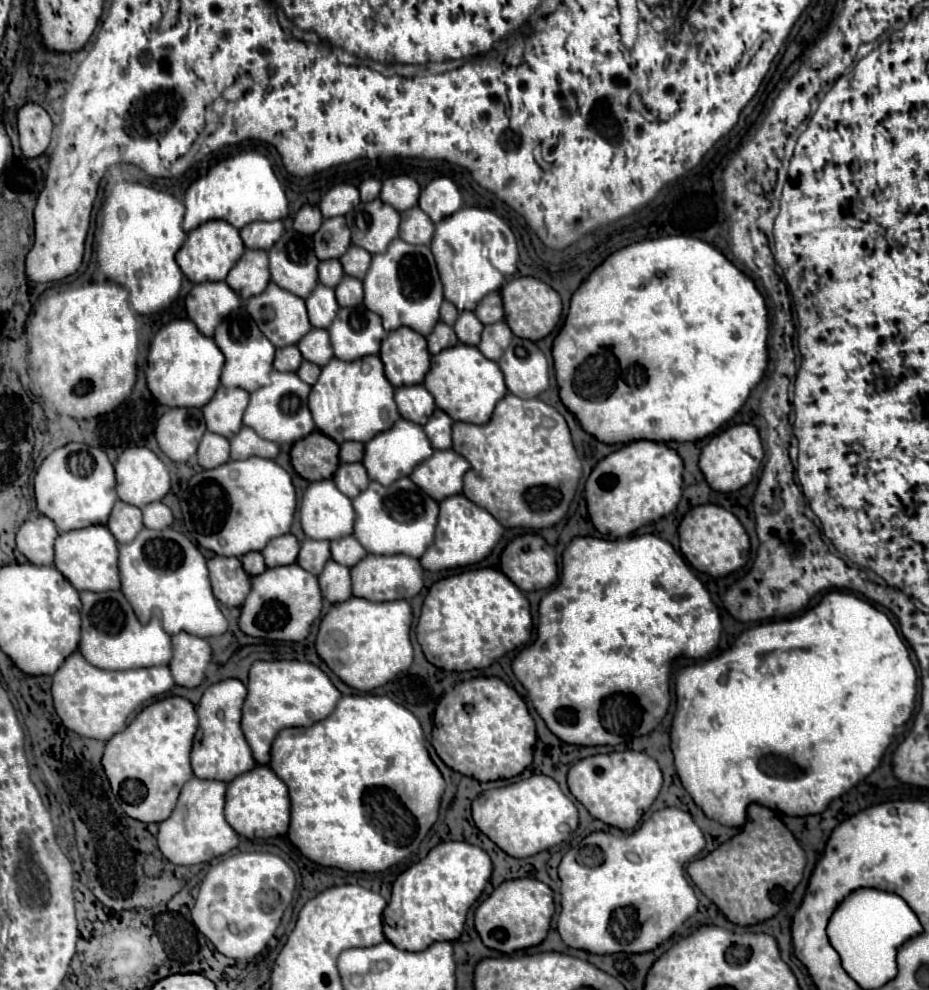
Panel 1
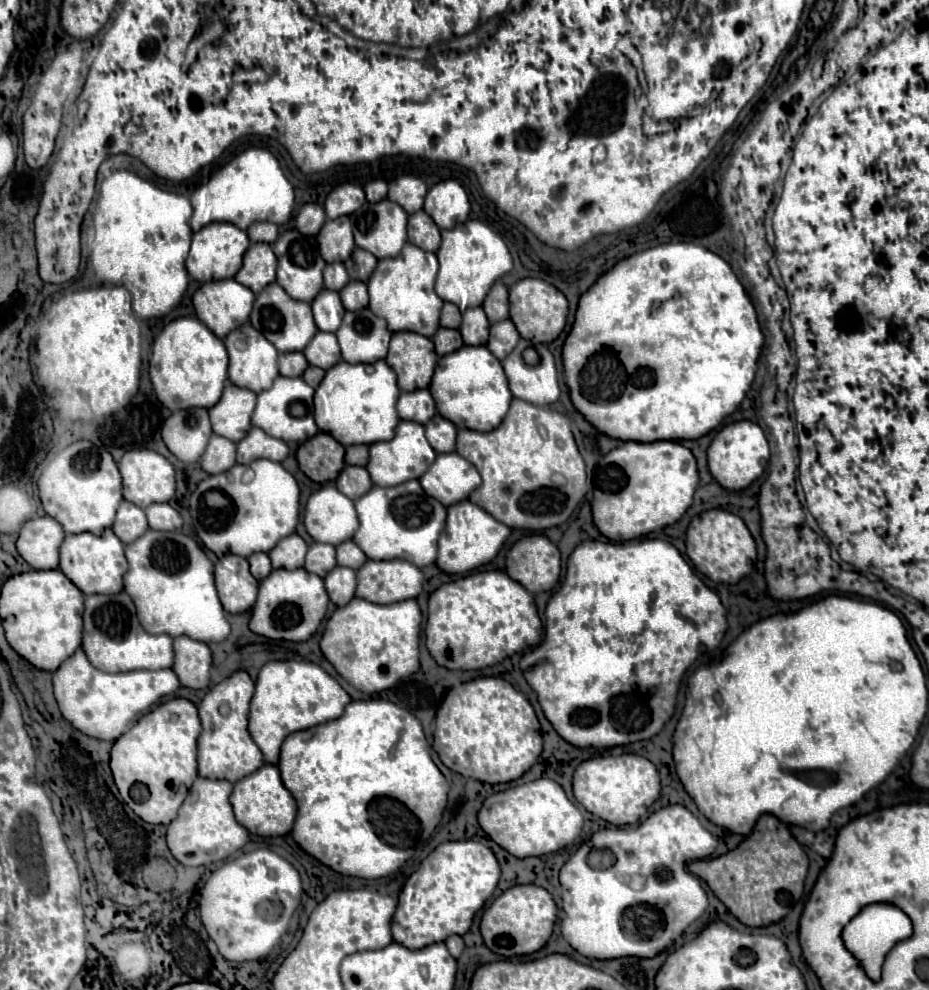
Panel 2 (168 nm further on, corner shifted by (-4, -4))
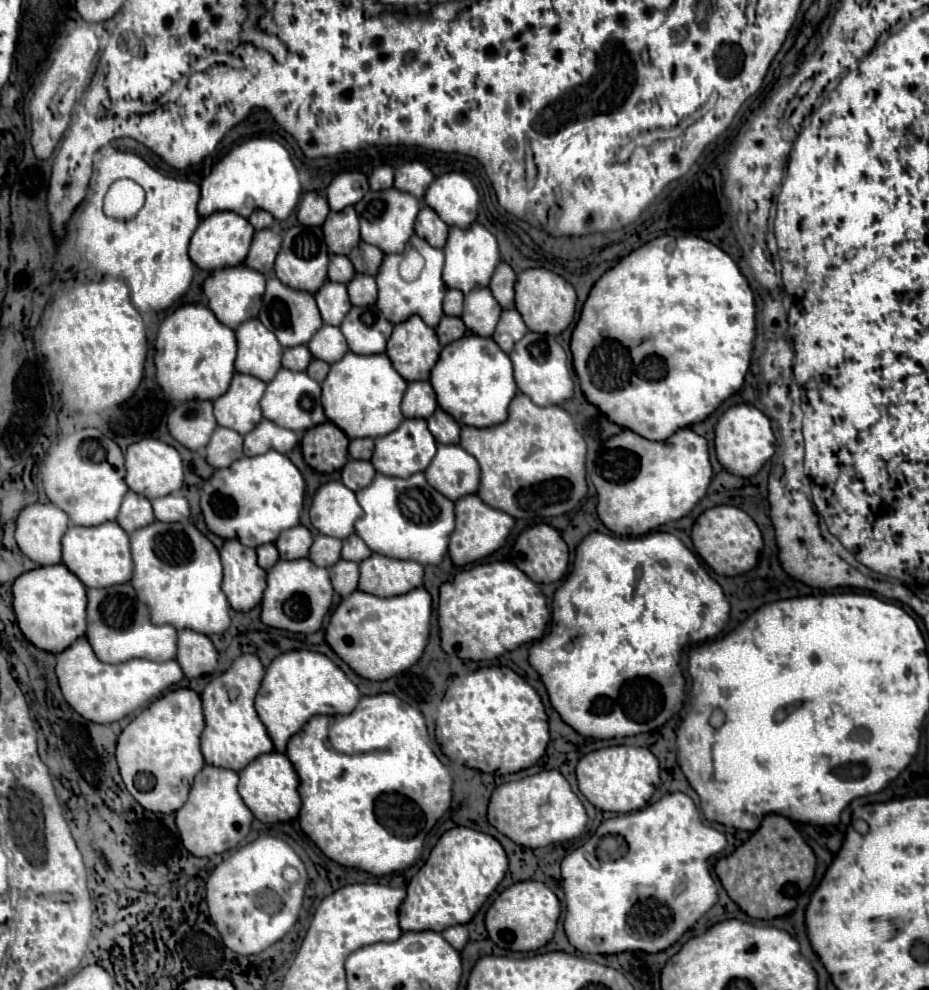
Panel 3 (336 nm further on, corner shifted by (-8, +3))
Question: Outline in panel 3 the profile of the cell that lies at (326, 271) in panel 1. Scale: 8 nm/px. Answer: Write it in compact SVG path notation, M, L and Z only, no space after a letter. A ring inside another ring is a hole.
M332 255L328 265L328 279L336 283L348 283L354 277L354 267L346 255Z

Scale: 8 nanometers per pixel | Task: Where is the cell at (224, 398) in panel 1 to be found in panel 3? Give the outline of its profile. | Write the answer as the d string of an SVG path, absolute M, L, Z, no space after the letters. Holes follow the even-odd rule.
M234 373L230 389L214 401L214 415L220 427L234 429L240 435L250 433L262 419L260 397L266 389L264 381L256 377Z

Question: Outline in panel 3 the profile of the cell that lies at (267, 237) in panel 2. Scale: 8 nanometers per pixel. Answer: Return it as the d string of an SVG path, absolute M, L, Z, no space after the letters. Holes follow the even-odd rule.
M258 209L258 211L254 211L254 213L248 217L248 221L250 221L250 225L254 225L254 229L256 229L256 231L262 231L262 229L272 227L274 217L270 217L270 213L266 213L266 211Z

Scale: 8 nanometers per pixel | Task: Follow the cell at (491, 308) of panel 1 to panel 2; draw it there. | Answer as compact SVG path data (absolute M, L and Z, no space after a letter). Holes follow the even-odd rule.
M500 280L490 288L486 300L482 302L482 308L492 324L508 318L508 288Z

